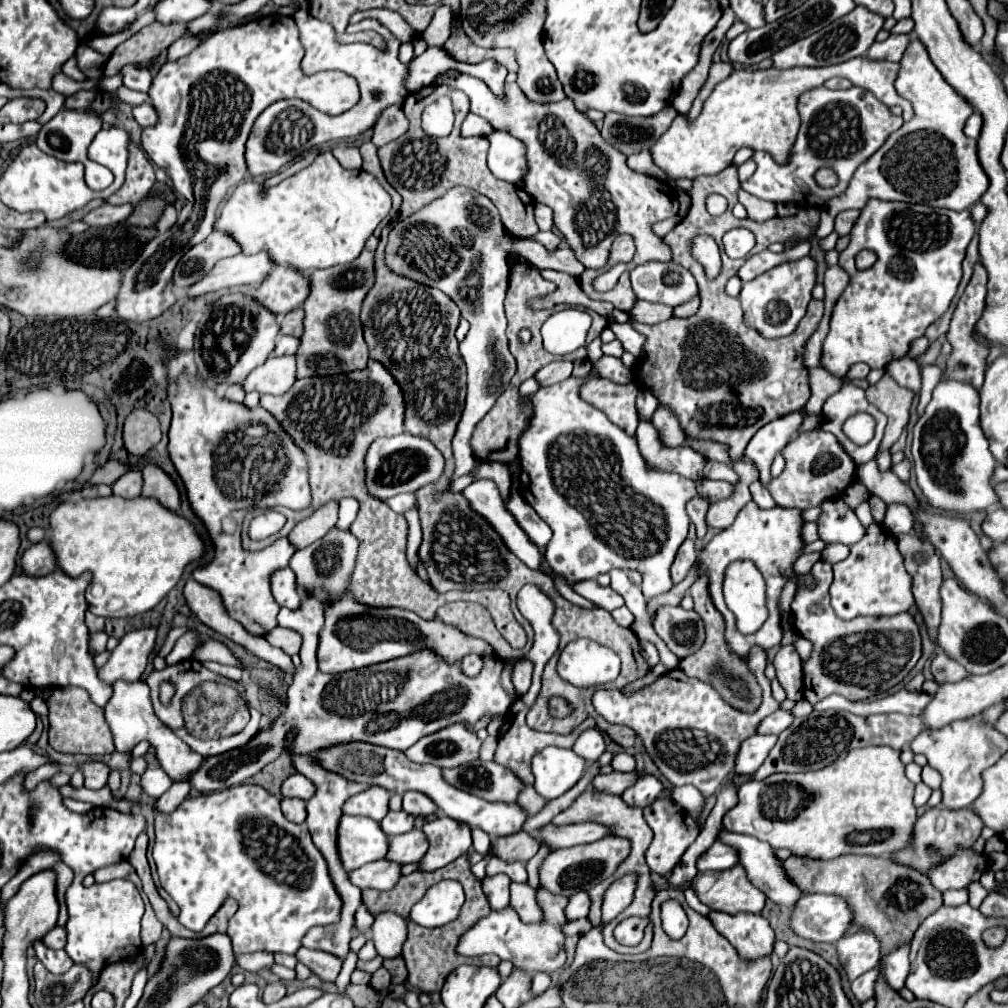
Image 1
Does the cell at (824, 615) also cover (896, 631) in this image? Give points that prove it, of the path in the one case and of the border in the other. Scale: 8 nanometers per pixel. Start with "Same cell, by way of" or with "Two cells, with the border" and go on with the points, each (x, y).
Same cell, by way of (857, 628), (885, 631)

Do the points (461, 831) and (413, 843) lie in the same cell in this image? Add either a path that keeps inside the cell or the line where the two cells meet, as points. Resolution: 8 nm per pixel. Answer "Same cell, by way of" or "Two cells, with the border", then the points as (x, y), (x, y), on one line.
Two cells, with the border (417, 863), (419, 862), (419, 859), (423, 858), (423, 855), (427, 852), (428, 847), (427, 838), (423, 835), (421, 829)

